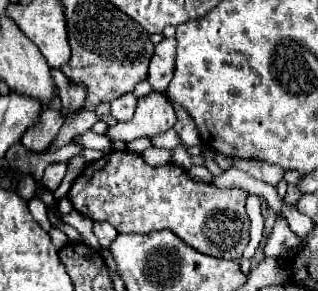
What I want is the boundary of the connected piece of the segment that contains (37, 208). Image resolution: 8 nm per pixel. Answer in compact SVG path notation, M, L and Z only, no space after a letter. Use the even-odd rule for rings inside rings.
M33 198L33 200L29 200L29 210L33 212L33 218L39 222L39 225L47 232L51 229L52 225L47 218L47 210L45 210L45 204L41 202L41 200L37 200L37 198Z

